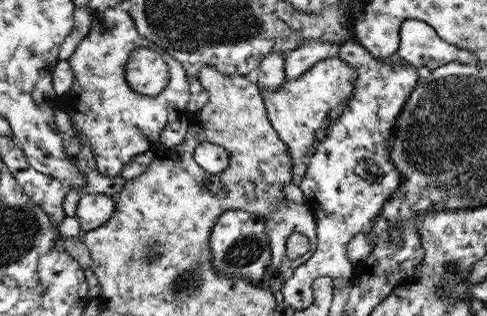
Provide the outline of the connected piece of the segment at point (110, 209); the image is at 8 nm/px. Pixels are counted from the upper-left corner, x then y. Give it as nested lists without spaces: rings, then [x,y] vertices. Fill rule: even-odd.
[[[87,193],[80,196],[76,217],[81,230],[86,234],[102,227],[117,214],[117,200],[105,193]]]

